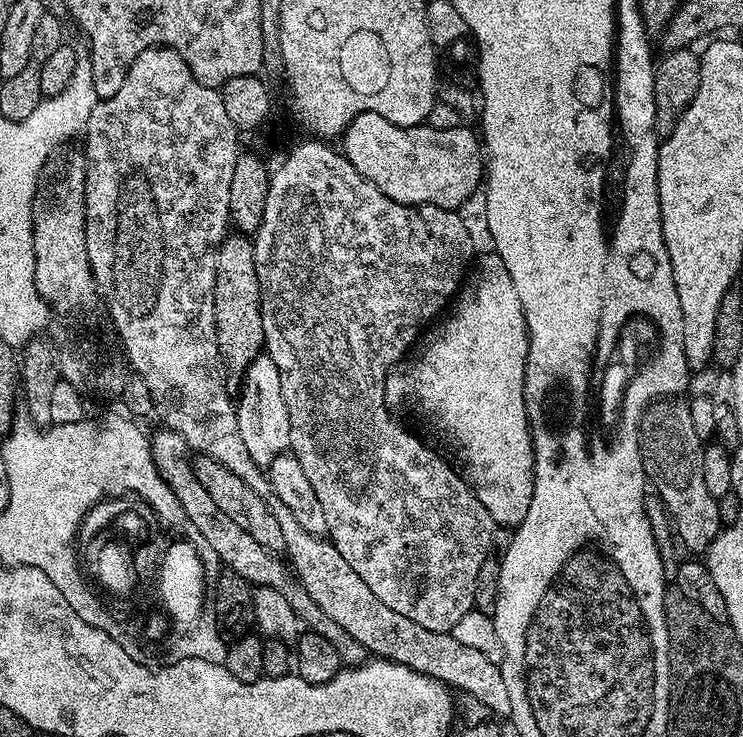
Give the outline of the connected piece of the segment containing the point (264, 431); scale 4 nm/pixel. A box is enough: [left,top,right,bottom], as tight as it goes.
[235,354,291,469]

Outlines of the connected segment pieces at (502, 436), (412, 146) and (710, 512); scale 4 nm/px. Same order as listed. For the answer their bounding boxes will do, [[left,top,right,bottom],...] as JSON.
[[384,250,534,529],[342,112,486,210],[640,398,722,554]]

